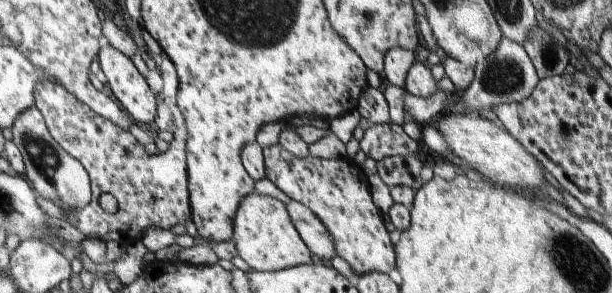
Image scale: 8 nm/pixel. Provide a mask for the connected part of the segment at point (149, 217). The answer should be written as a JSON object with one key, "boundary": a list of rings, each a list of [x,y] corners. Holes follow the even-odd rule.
{"boundary":[[[162,51],[162,62],[158,70],[163,80],[162,96],[170,108],[176,128],[170,148],[163,153],[148,156],[144,146],[125,128],[114,124],[100,113],[88,108],[87,104],[72,96],[64,85],[53,80],[44,80],[35,91],[35,106],[46,117],[51,135],[60,146],[71,153],[80,164],[86,166],[91,178],[91,192],[94,197],[87,207],[72,210],[62,209],[64,220],[79,230],[85,238],[99,238],[108,242],[114,240],[123,248],[134,249],[151,228],[170,230],[177,224],[186,224],[192,218],[190,180],[187,173],[188,130],[182,112],[177,103],[180,80],[173,60]],[[104,193],[116,198],[116,213],[106,212],[98,200]]]}

